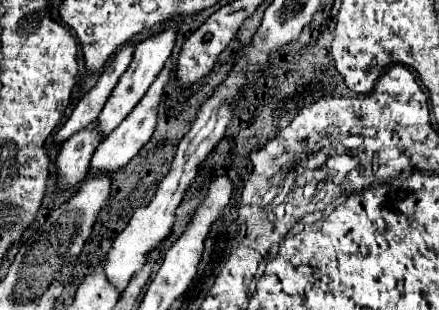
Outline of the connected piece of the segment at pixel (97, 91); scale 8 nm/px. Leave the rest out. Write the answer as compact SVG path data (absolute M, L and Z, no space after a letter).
M127 46L127 48L121 48L111 64L107 64L107 68L103 70L103 74L99 76L97 84L77 102L73 114L69 116L69 120L65 122L63 128L59 128L53 136L53 142L55 144L61 144L63 140L67 140L69 136L73 136L75 132L83 130L85 126L93 124L101 112L101 108L105 106L109 94L113 92L115 84L119 82L119 76L127 70L127 64L131 62L131 56L133 56L133 48L135 46Z

